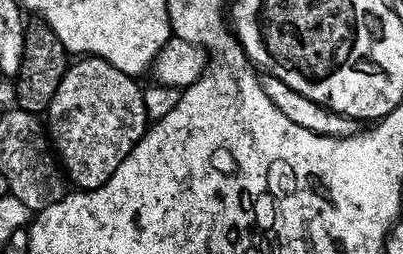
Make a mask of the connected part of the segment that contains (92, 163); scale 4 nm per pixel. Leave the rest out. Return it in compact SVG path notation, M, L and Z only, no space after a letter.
M78 57L65 70L46 110L45 124L62 169L76 189L94 190L105 184L148 129L147 104L136 82L102 57Z

